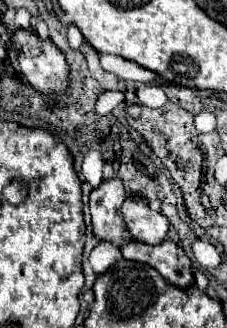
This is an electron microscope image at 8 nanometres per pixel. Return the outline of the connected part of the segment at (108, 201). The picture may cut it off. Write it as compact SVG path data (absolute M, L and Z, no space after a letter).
M106 179L90 193L90 215L94 235L100 241L114 243L116 247L120 247L124 239L130 239L130 233L120 215L124 197L126 191L120 179Z

